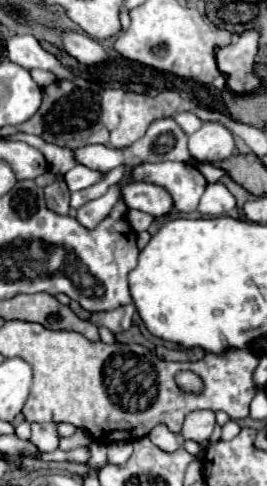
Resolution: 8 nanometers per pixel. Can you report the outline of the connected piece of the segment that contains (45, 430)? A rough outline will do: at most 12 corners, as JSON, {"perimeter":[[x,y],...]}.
{"perimeter":[[32,424],[30,442],[40,452],[58,448],[56,424]]}

